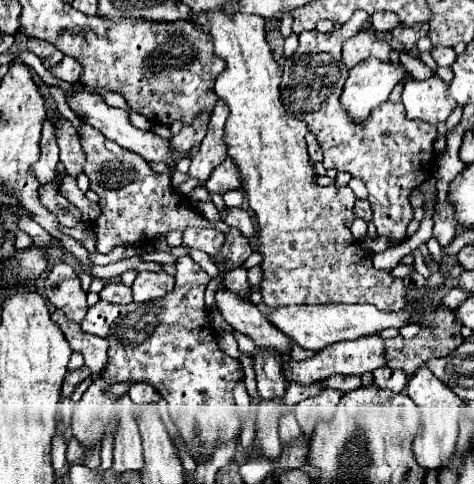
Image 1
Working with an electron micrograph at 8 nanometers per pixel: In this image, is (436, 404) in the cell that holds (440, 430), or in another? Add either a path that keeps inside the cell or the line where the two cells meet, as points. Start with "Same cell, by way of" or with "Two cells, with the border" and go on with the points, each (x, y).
Same cell, by way of (439, 417)

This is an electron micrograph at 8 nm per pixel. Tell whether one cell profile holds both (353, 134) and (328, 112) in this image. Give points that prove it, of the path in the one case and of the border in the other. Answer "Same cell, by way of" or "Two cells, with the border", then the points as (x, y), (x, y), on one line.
Same cell, by way of (339, 124)

